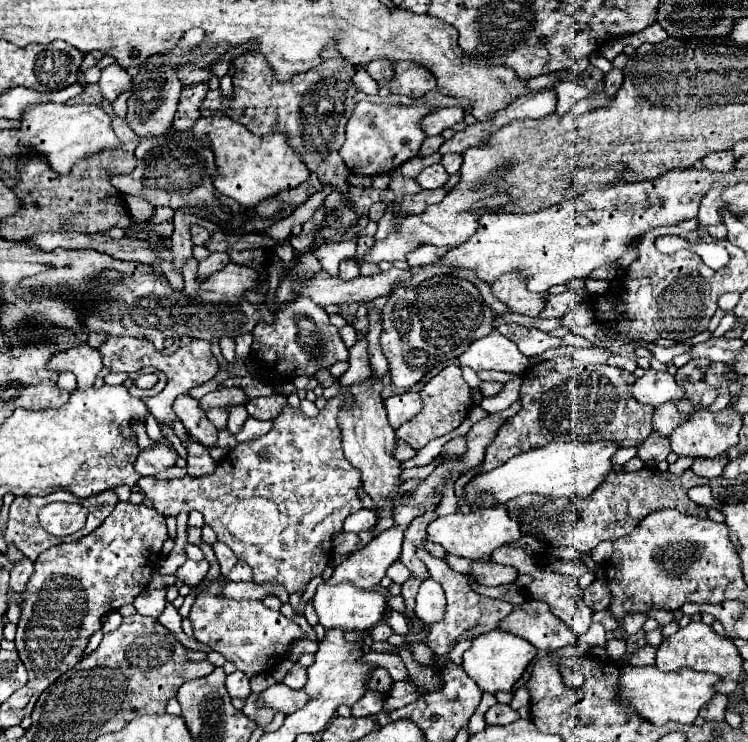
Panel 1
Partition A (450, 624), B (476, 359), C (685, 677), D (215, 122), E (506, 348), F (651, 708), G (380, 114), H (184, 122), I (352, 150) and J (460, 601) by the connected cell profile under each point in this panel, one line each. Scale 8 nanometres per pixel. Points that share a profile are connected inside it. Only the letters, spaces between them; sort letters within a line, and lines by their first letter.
A J
B E
C F
D
G I
H

